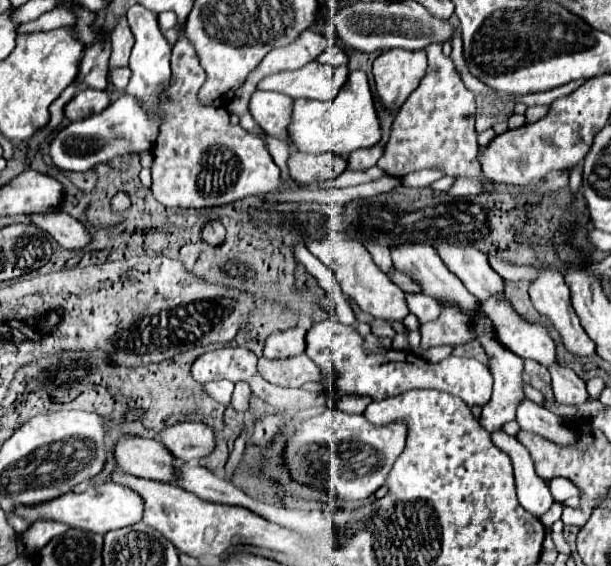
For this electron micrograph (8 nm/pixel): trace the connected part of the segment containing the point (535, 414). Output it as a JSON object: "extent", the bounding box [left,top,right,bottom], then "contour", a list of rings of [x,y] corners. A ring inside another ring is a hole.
{"extent":[517,398,575,446],"contour":[[[523,398],[517,404],[517,422],[519,422],[521,430],[541,434],[543,438],[549,438],[551,442],[557,442],[561,446],[567,446],[575,440],[573,430],[569,428],[569,424],[563,418],[559,418],[553,412],[545,410],[543,406],[531,402],[529,398]]]}

